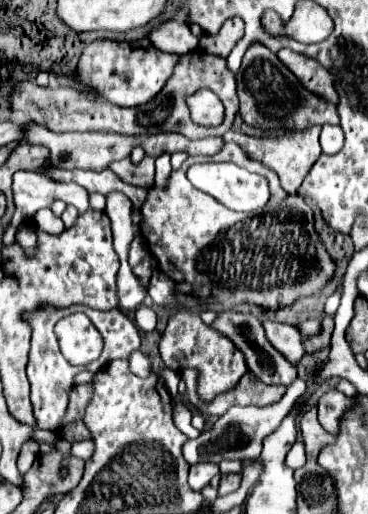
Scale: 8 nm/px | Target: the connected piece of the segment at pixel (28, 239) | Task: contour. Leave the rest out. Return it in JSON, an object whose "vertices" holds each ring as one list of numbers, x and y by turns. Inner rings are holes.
{"vertices":[[21,226,19,232,17,232,17,242,19,242,27,252,31,252,31,250,37,246,33,228,31,228,31,226]]}

